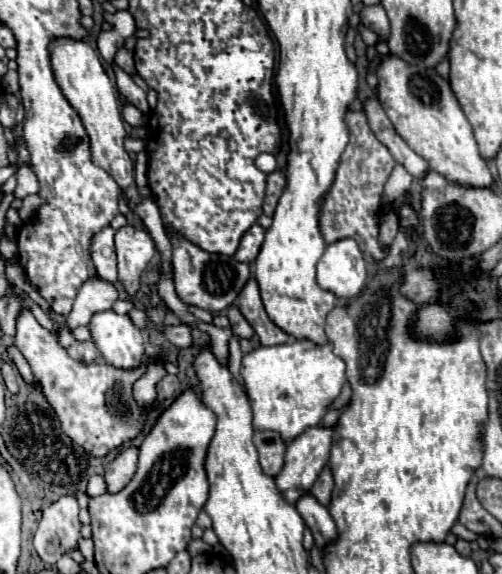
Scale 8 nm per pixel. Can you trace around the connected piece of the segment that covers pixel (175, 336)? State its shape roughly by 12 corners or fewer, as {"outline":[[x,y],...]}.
{"outline":[[164,325],[162,335],[176,347],[190,347],[192,337],[186,325]]}

